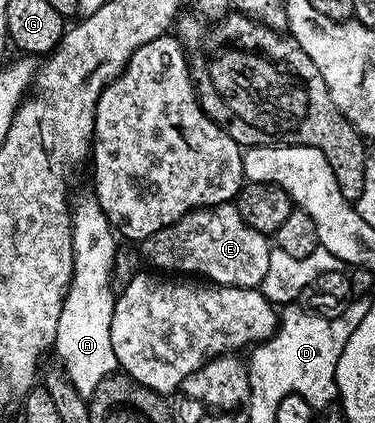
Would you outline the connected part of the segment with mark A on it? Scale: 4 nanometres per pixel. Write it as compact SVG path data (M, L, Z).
M88 195L77 205L75 202L72 209L72 278L64 296L53 350L72 386L85 399L90 399L98 383L119 368L110 343L111 314L117 298L112 291L112 260L117 248L117 234L95 196Z

